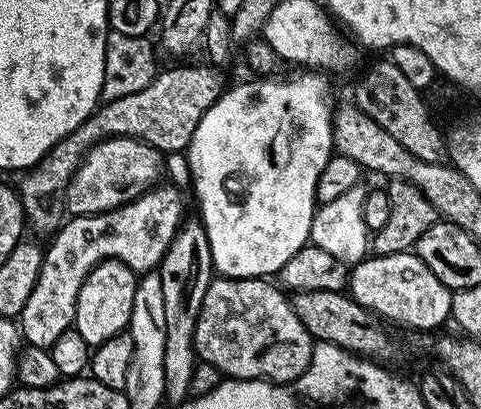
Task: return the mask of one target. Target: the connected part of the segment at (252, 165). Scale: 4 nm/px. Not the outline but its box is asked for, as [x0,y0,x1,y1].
[186,71,334,277]

